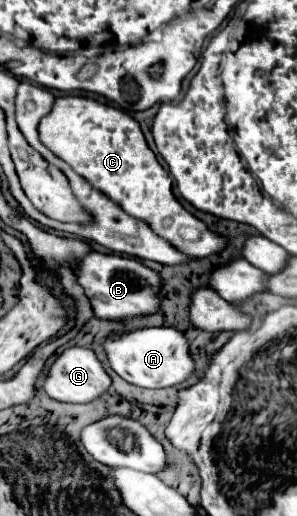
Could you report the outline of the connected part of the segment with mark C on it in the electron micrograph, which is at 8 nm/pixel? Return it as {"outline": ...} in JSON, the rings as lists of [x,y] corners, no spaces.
{"outline":[[[60,96],[50,114],[40,120],[40,140],[62,160],[66,160],[94,188],[118,202],[124,212],[146,220],[150,228],[174,244],[178,250],[204,258],[218,254],[228,246],[228,240],[210,230],[202,220],[190,214],[172,194],[170,172],[158,162],[148,148],[140,124],[120,108],[102,104],[86,96]]]}

